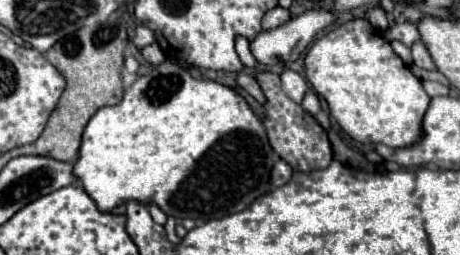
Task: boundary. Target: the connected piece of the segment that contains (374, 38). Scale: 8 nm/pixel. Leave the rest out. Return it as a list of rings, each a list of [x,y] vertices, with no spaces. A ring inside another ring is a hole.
[[[353,18],[339,28],[327,32],[325,36],[317,38],[305,56],[305,76],[313,90],[329,104],[331,116],[353,140],[361,144],[381,142],[391,148],[405,148],[421,138],[421,122],[431,98],[423,90],[419,78],[415,78],[415,74],[393,52],[385,36],[379,34],[367,20]]]

